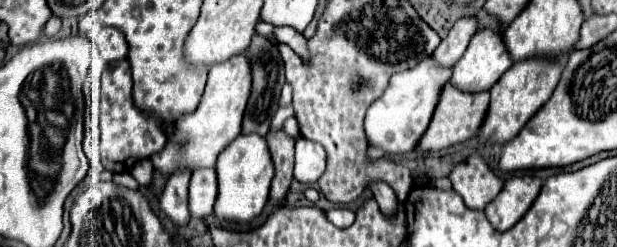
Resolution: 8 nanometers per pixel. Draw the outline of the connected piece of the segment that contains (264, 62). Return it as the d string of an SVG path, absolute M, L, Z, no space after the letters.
M258 33L252 37L250 49L246 49L246 57L252 67L252 93L244 111L242 133L258 133L264 137L270 129L270 119L274 117L278 109L278 99L280 99L282 85L284 85L284 65L282 65L282 57L278 53L276 43Z

